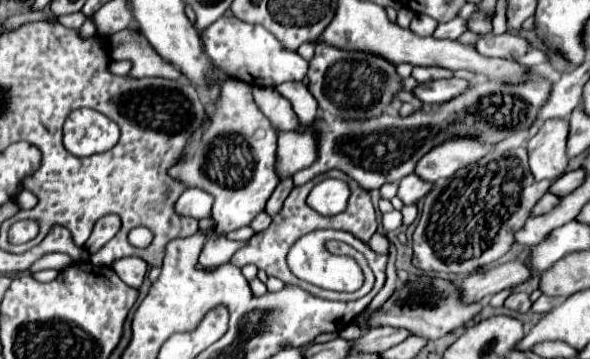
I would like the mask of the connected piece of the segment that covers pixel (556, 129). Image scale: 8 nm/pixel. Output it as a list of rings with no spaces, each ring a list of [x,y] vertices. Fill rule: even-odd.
[[[554,118],[540,126],[538,134],[528,142],[530,170],[534,178],[540,180],[558,180],[568,168],[566,156],[566,138],[568,122]]]

